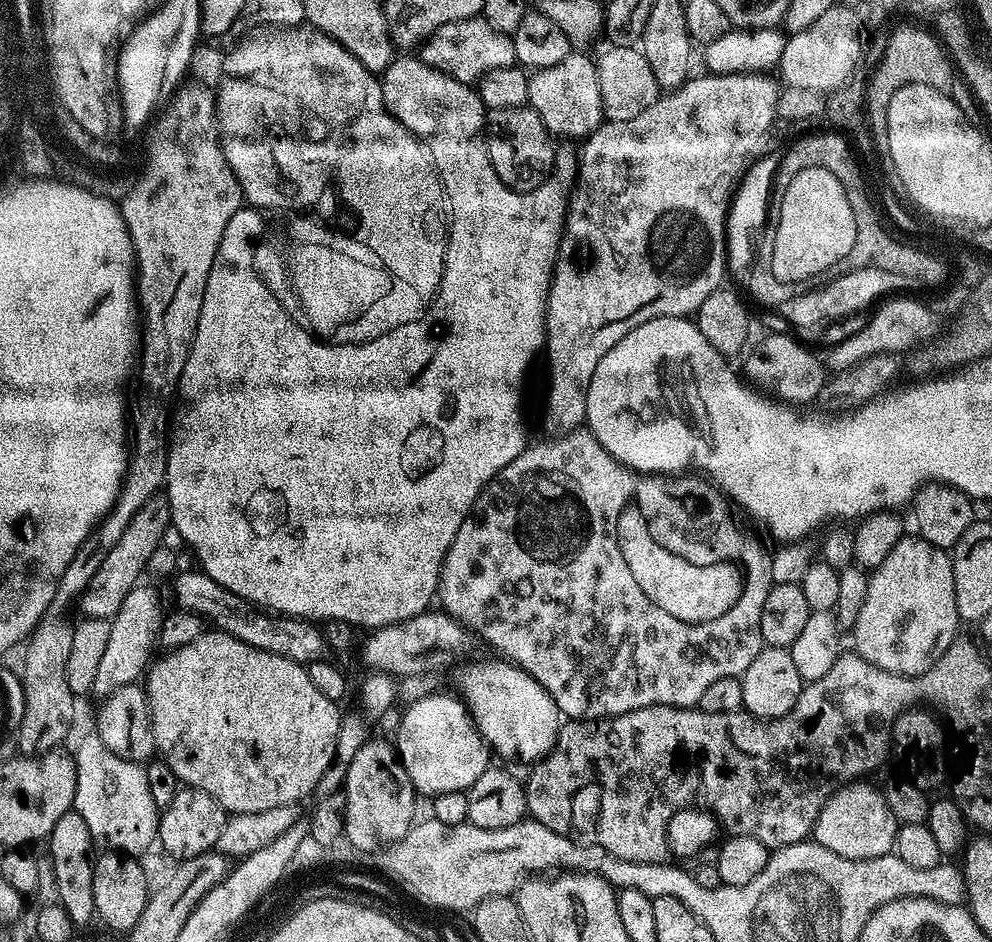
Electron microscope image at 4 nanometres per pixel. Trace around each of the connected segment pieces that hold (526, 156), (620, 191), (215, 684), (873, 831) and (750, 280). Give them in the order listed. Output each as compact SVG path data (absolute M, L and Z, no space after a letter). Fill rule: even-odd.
M530 106L511 108L510 110L491 110L486 116L486 147L488 157L498 174L498 178L515 192L529 192L545 184L553 175L558 149L555 148L552 133L546 130L542 118Z
M763 71L752 72L717 72L715 74L703 74L704 76L693 75L684 81L679 88L673 88L665 91L659 100L654 101L650 106L646 106L646 110L642 110L642 114L634 114L634 118L629 120L610 120L605 119L588 136L585 136L579 145L580 152L576 156L576 170L574 179L576 181L570 184L570 191L566 196L566 211L563 213L563 227L559 236L559 247L556 250L556 262L552 266L552 281L550 282L550 290L548 291L548 309L546 310L546 318L544 319L544 331L546 333L546 353L548 352L548 397L544 400L544 428L549 432L548 436L557 438L565 436L567 432L575 432L585 423L584 415L586 414L586 394L590 390L590 378L594 374L594 366L598 366L598 362L602 362L605 354L612 349L626 334L630 334L630 330L634 330L634 326L642 326L642 322L650 322L650 318L658 318L659 316L682 316L691 317L702 306L702 302L706 302L706 298L710 298L710 294L714 294L714 290L721 287L726 279L726 255L725 255L725 223L728 219L729 205L732 203L733 193L737 189L737 184L744 176L744 172L756 160L758 153L761 151L760 143L764 140L764 135L772 128L772 119L778 116L778 105L781 103L781 89L779 87L772 88L772 80ZM656 208L666 208L662 212L688 212L690 216L690 224L678 224L678 222L658 222L654 216Z
M206 630L201 636L194 638L194 642L186 642L186 646L165 651L163 655L160 661L157 659L147 669L146 691L156 747L159 755L170 766L170 770L174 770L174 774L180 779L181 785L210 794L210 798L218 801L229 814L258 814L258 810L271 810L274 806L300 804L308 795L311 797L315 793L318 778L322 778L326 766L330 766L334 758L342 709L337 701L326 698L326 694L322 694L314 687L305 665L290 658L282 658L282 654L270 654L266 650L258 650L258 646L246 646L246 642L215 630Z
M864 782L841 784L828 797L812 828L811 839L826 846L826 850L834 850L834 854L842 854L842 858L865 860L887 856L896 847L898 821L890 814L890 806L886 806L879 787L860 783Z
M803 133L802 137L794 141L790 148L781 153L778 168L774 174L772 182L772 191L770 194L770 201L767 206L766 223L761 229L758 236L758 247L754 252L754 263L751 265L751 272L746 279L748 285L748 292L760 304L772 304L772 306L779 306L782 302L786 302L795 296L801 296L809 292L806 280L799 280L798 286L792 286L792 282L784 282L778 278L774 278L772 273L772 244L776 237L778 218L781 217L781 202L786 194L786 187L789 186L793 180L794 175L800 173L803 169L815 169L823 167L834 174L836 180L842 180L848 187L860 186L856 182L856 168L852 164L852 158L846 150L846 146L842 144L836 133L820 133L820 135L813 137L810 133Z

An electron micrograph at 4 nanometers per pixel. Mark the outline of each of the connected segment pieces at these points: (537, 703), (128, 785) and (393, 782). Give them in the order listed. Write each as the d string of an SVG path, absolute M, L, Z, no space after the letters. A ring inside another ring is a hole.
M509 663L476 664L464 680L471 711L493 753L535 762L556 744L562 717L554 698L523 668ZM507 664L507 665L506 665Z
M89 734L74 751L76 761L76 793L74 794L74 811L82 816L82 821L89 827L93 841L100 840L109 849L139 857L141 852L149 851L157 843L160 831L160 812L154 806L154 798L150 798L150 785L146 782L146 774L141 765L133 760L118 758L101 742L100 737Z
M370 738L365 742L362 750L354 754L354 762L350 762L342 791L348 800L344 836L358 851L379 853L397 844L412 829L418 796L389 741L387 744Z

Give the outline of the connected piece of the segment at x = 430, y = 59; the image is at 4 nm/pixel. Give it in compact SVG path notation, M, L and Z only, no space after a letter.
M483 15L462 18L458 22L446 22L446 26L438 26L438 30L431 32L428 39L419 45L418 59L426 62L426 66L430 66L450 78L470 85L475 85L483 76L490 74L492 70L502 70L502 66L516 64L514 42L511 35L507 32L498 31L494 26L490 26L490 22L486 22Z

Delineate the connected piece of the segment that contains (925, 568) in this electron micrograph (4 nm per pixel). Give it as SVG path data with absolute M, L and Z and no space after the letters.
M905 534L886 554L886 562L882 566L871 569L866 590L866 602L862 602L862 610L858 614L858 622L850 629L854 650L866 662L878 666L887 672L899 676L921 676L957 639L956 627L962 621L958 614L958 606L954 602L954 570L952 557L945 549L926 542L918 534Z

